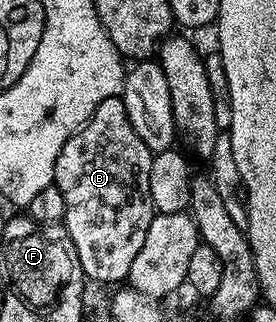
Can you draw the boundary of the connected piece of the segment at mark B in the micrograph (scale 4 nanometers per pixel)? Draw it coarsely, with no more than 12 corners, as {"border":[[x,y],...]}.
{"border":[[122,95],[65,142],[54,184],[88,281],[119,286],[157,215]]}

